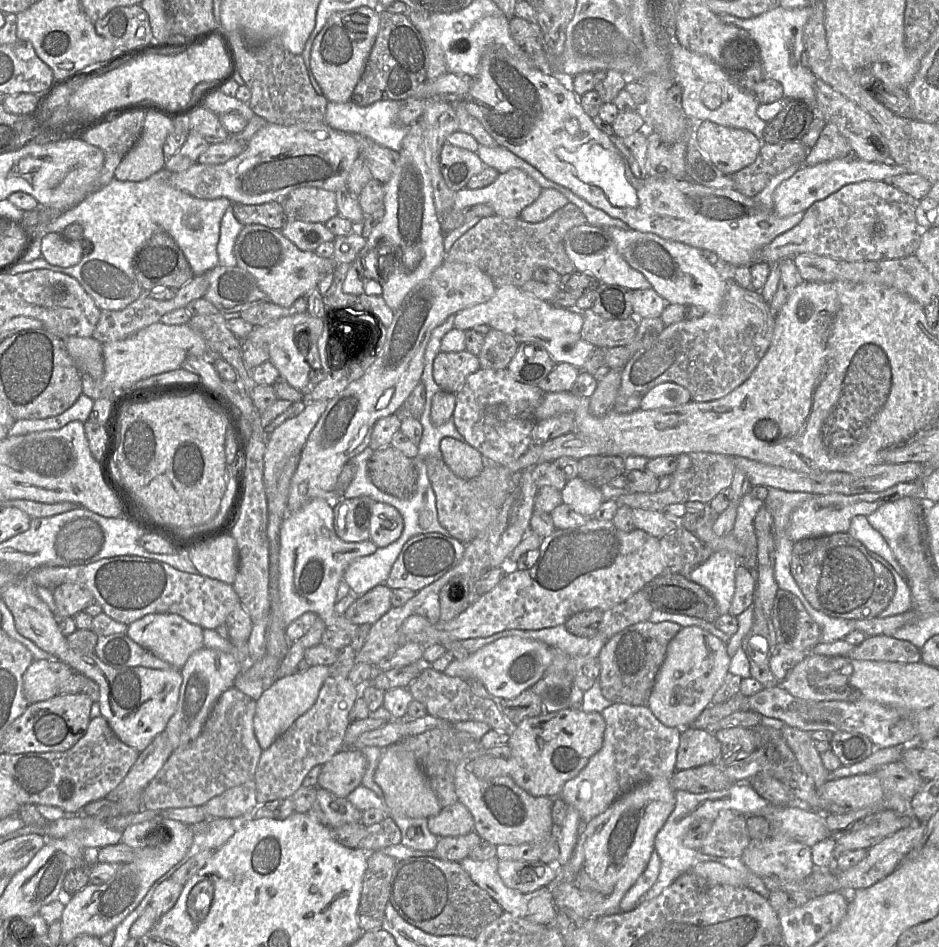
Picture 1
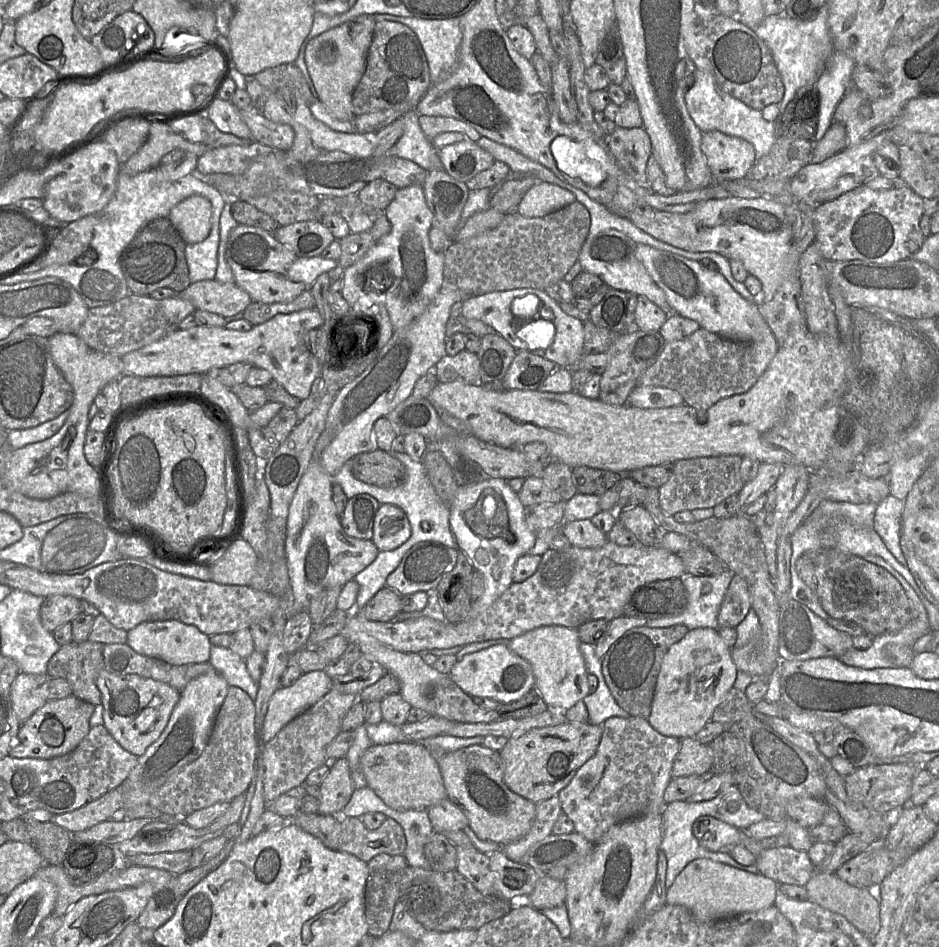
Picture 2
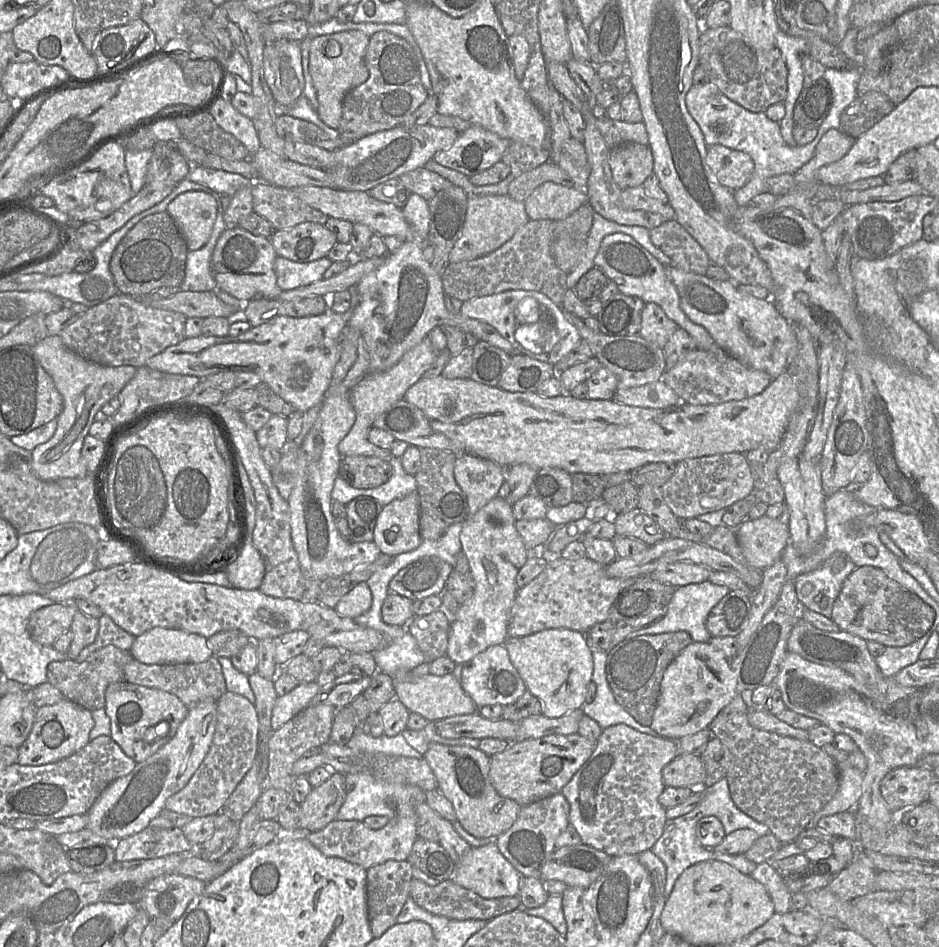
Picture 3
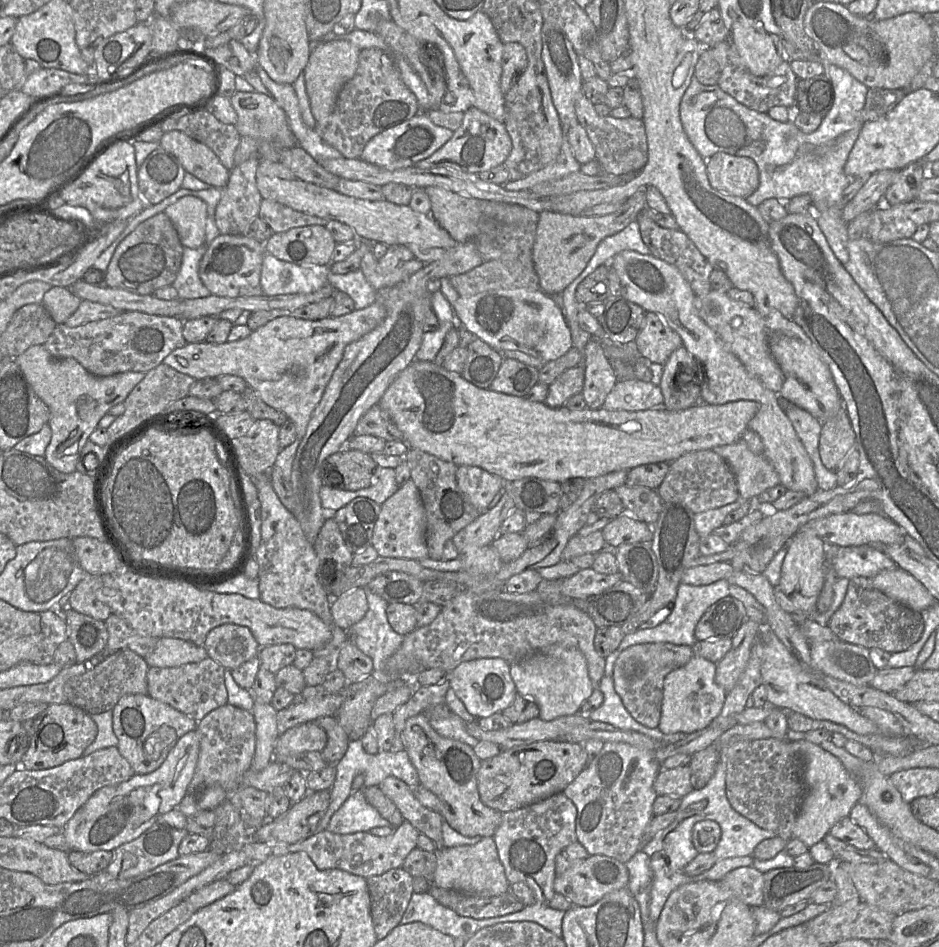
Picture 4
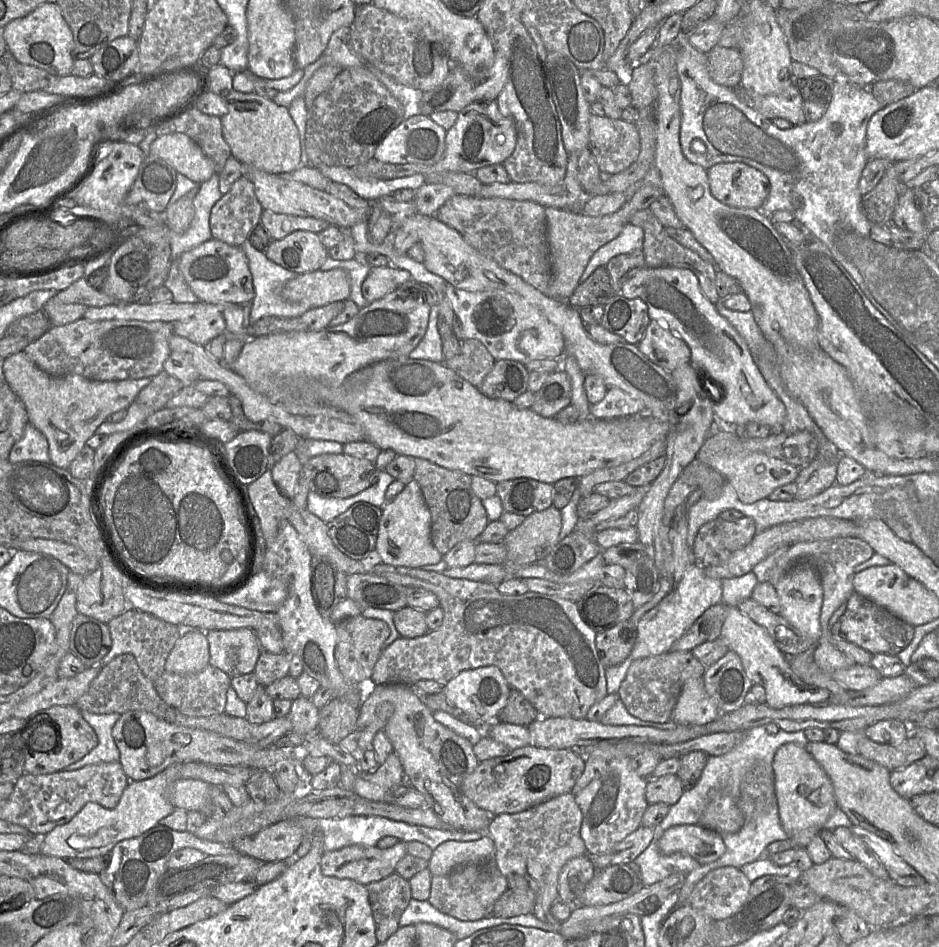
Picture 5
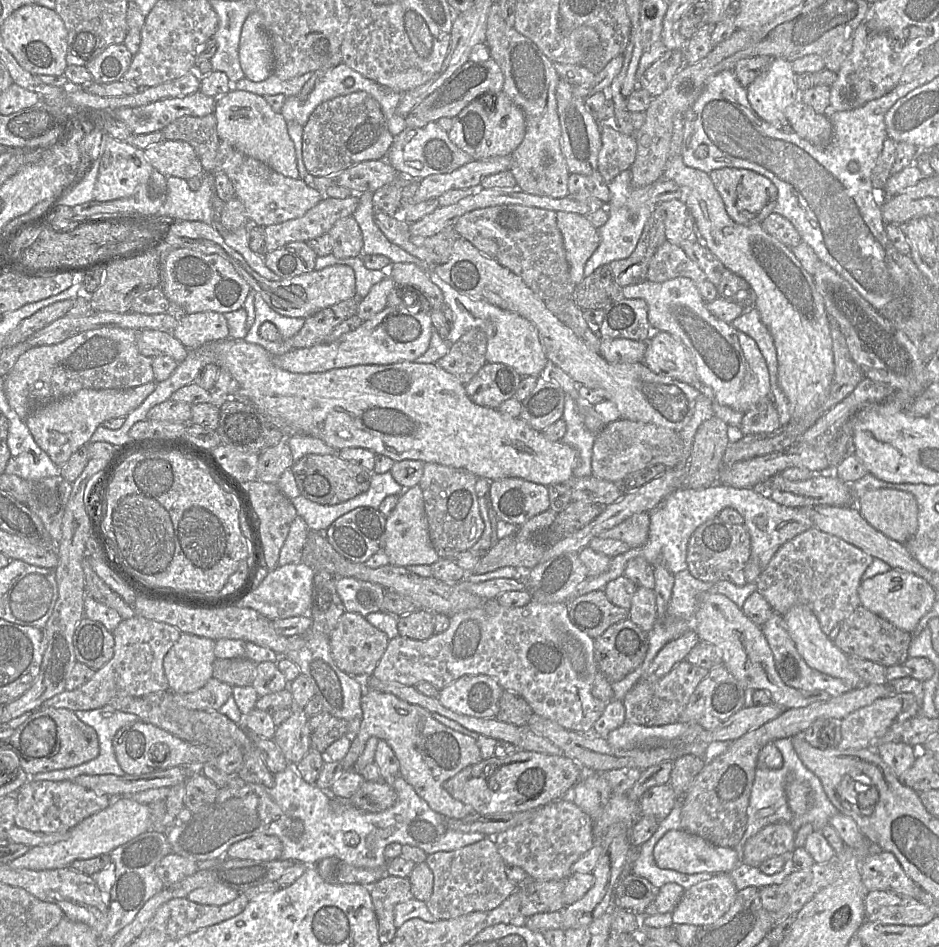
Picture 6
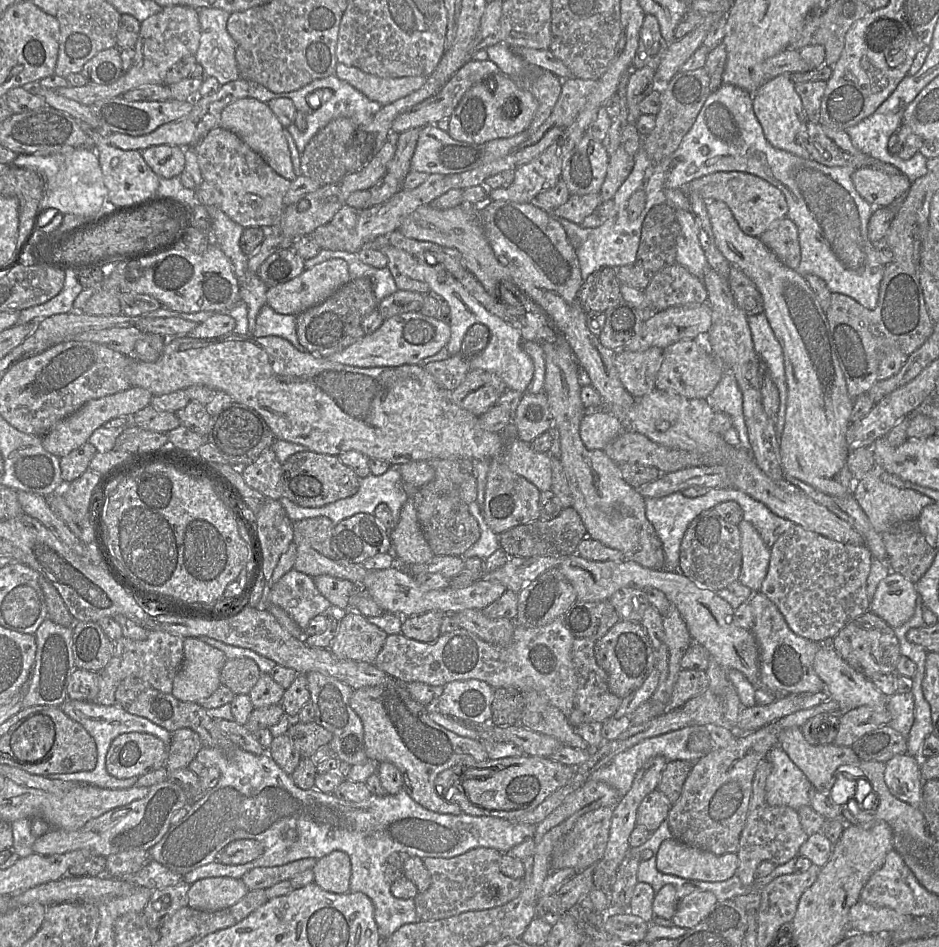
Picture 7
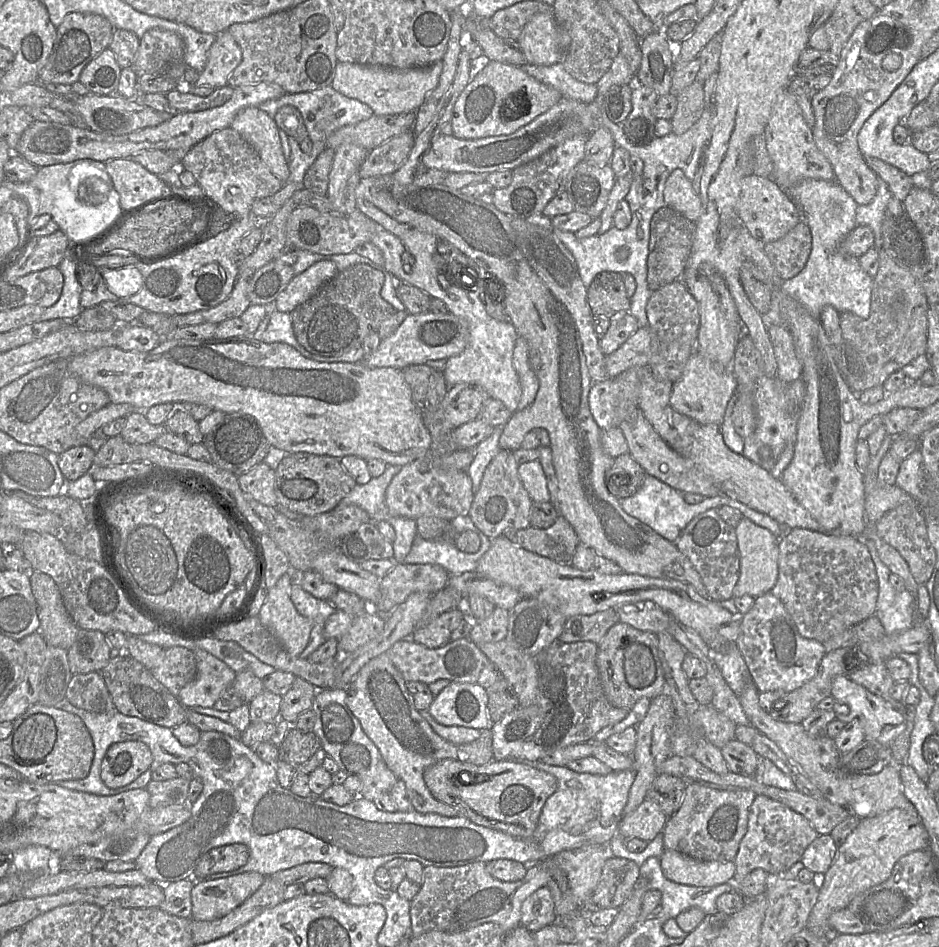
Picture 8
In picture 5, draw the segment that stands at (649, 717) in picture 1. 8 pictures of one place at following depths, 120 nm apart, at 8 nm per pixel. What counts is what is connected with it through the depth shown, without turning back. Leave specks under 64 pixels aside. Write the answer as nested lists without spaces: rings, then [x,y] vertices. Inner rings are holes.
[[[615,758],[608,762],[605,774],[590,782],[574,795],[582,812],[580,835],[587,855],[606,854],[641,826],[649,803],[645,798],[648,779],[640,777],[631,767],[631,758]]]

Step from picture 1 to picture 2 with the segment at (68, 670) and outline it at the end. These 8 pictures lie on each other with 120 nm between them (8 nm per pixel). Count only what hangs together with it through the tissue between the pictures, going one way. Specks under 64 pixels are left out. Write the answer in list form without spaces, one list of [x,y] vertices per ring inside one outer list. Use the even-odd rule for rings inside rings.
[[[20,672],[10,688],[13,711],[21,724],[48,701],[49,676]]]

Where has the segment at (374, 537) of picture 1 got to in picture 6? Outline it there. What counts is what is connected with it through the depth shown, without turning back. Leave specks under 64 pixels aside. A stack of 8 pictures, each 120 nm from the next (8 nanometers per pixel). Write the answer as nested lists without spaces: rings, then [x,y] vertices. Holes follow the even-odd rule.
[[[415,485],[399,496],[399,500],[389,516],[386,517],[385,545],[389,563],[394,566],[432,565],[440,556],[432,546],[428,531],[428,520],[424,508],[421,488]]]

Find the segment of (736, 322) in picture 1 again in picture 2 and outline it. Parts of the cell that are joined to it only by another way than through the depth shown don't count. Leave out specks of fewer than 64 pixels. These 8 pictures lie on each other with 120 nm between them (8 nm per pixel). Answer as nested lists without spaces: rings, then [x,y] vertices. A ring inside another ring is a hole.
[[[700,327],[687,338],[665,343],[664,349],[655,363],[639,377],[637,386],[666,387],[677,391],[683,397],[684,404],[697,409],[707,409],[724,398],[749,391],[768,368],[777,351],[778,343],[770,328],[766,333],[762,333],[760,339],[740,342]]]

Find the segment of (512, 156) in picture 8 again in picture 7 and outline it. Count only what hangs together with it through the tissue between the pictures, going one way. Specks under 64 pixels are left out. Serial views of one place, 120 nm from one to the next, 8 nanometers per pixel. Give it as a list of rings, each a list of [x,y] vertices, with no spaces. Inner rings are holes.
[[[426,125],[420,129],[410,168],[427,174],[458,174],[466,172],[510,154],[526,141],[529,136],[530,132],[527,129],[509,138],[498,138],[483,144],[473,144],[453,139],[447,132],[439,129],[437,125]]]

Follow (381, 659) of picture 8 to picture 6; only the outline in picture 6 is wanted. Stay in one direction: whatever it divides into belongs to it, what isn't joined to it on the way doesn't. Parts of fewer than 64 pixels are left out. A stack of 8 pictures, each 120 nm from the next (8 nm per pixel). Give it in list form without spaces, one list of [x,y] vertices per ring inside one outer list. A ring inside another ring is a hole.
[[[375,689],[364,691],[361,709],[362,721],[359,731],[341,761],[343,771],[355,769],[355,763],[368,739],[374,736],[390,746],[399,762],[399,776],[413,787],[417,795],[434,812],[447,820],[461,820],[473,814],[468,806],[453,798],[444,789],[443,784],[466,767],[482,760],[475,739],[446,727],[435,720],[428,710]]]

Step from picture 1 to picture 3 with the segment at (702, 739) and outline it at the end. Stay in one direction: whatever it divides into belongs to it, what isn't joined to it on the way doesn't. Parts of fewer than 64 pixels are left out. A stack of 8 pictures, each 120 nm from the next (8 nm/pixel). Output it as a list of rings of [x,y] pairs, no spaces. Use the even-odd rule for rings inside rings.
[[[677,754],[662,771],[665,787],[703,787],[706,777],[704,763],[699,755]]]

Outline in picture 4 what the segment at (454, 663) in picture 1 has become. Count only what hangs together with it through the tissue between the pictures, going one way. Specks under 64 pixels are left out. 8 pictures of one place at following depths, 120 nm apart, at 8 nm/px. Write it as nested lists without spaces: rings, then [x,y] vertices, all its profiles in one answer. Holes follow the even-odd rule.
[[[481,658],[462,662],[448,673],[448,683],[468,713],[475,719],[501,713],[517,695],[510,675],[510,664],[501,658]]]

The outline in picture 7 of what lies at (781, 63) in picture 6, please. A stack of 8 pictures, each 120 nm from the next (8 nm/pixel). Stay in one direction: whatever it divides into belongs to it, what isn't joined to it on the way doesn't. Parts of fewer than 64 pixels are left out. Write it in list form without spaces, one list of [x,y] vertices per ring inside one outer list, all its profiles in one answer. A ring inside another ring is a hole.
[[[781,74],[766,81],[753,94],[753,109],[767,141],[775,148],[798,157],[811,159],[808,152],[807,117],[790,74]]]

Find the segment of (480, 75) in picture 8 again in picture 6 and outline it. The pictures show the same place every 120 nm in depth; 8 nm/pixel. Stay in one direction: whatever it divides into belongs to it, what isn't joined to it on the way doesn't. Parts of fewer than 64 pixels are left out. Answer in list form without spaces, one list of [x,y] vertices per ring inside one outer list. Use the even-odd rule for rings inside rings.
[[[500,92],[497,96],[481,96],[462,109],[453,118],[453,126],[448,132],[448,137],[474,160],[482,160],[511,155],[523,141],[525,132],[526,119],[523,111],[505,93]]]

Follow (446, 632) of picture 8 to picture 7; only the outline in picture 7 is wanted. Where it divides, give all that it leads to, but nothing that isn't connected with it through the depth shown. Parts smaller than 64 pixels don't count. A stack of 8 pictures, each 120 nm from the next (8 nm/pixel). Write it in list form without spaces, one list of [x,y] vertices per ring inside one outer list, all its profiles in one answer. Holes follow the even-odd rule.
[[[429,611],[403,617],[402,634],[420,642],[433,643],[441,635],[440,628],[445,615],[441,611]]]

